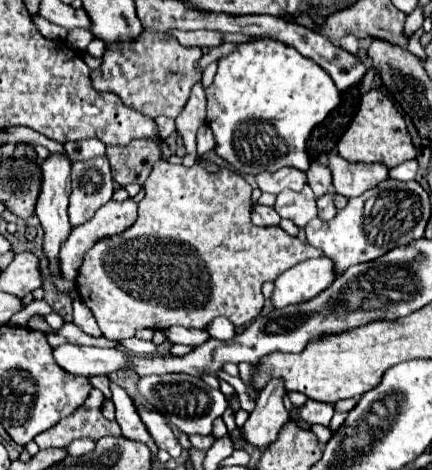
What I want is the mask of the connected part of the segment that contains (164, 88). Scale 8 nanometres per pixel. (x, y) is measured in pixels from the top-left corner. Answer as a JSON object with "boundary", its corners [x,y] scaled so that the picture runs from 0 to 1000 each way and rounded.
{"boundary":[[[331,66],[294,91],[252,91],[234,121],[238,134],[211,151],[211,177],[225,194],[266,198],[294,228],[350,253],[368,245],[405,253],[428,228],[447,181],[465,172],[470,151],[456,138],[465,117],[461,100],[424,100],[396,70]]]}

